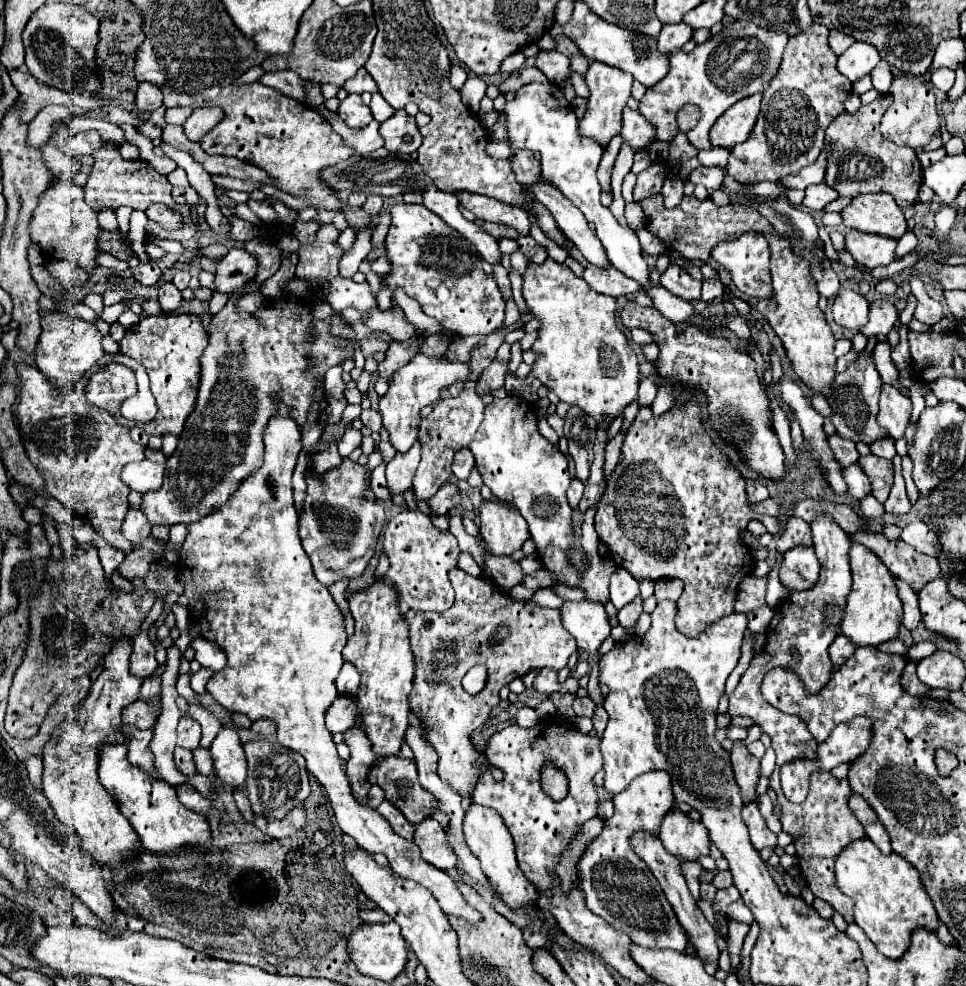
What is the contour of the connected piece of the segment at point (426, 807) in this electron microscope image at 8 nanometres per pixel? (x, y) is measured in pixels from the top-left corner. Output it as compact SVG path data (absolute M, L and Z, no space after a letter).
M387 756L381 764L373 766L369 772L369 782L385 790L385 798L393 802L411 824L419 824L429 818L437 808L435 798L419 786L415 774L415 760L401 756Z

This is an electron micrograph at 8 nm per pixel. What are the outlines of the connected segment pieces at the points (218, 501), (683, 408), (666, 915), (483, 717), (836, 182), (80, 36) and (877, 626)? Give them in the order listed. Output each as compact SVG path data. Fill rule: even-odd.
M251 280L245 286L245 292L231 294L225 308L219 314L215 314L209 322L207 328L209 344L201 356L201 380L199 380L195 410L189 414L185 422L185 428L179 436L177 450L167 458L167 478L163 480L163 486L155 492L147 492L141 502L145 516L153 526L197 522L203 516L221 508L229 500L229 496L239 488L243 478L255 474L255 470L263 466L263 430L269 418L277 414L277 404L281 402L287 404L291 408L291 416L303 430L309 408L315 402L315 392L323 390L325 372L331 366L341 364L343 360L355 354L355 346L347 338L331 334L333 314L323 320L317 320L313 316L315 310L313 296L289 294L289 298L283 298L283 302L281 300L269 302L261 306L255 314L241 312L237 306L239 298L245 294L259 294L259 292L261 286L255 280ZM313 322L317 328L317 346L307 346L303 338L307 326Z
M697 392L691 394L691 397L685 404L665 412L663 416L655 418L653 412L651 412L651 406L643 406L639 408L633 424L629 426L627 430L627 436L625 436L625 442L623 442L623 448L621 448L621 458L619 458L619 464L615 466L615 470L611 472L609 480L607 480L607 488L597 504L597 514L595 514L595 530L599 534L599 540L605 542L609 546L609 552L615 560L615 564L621 564L625 570L629 570L633 574L633 578L641 580L641 578L651 578L651 580L661 580L661 578L679 578L683 580L685 584L685 592L683 596L677 600L677 630L689 638L695 638L699 636L711 622L719 620L721 616L725 614L731 614L733 612L733 602L735 602L735 594L737 594L737 586L739 582L743 580L743 576L751 574L753 568L755 568L755 562L753 562L753 556L749 552L749 548L743 544L741 540L741 532L745 530L747 522L751 518L757 518L761 520L765 526L767 526L767 532L769 534L775 534L779 530L779 522L775 518L765 518L765 516L759 516L755 512L749 510L747 506L747 490L745 490L745 480L743 476L739 474L739 470L731 464L731 460L713 444L711 436L705 432L705 426L703 426L703 418L701 418L701 402L697 398L699 394Z
M651 770L649 774L635 778L627 790L613 796L613 804L615 814L605 820L603 832L589 844L577 864L587 908L599 914L607 924L629 934L629 938L639 946L687 952L687 934L675 918L675 912L657 878L629 848L629 836L635 830L649 830L657 834L661 818L673 806L671 774L667 774L667 770Z
M461 568L451 570L451 584L455 588L455 606L451 606L445 612L419 612L419 610L407 610L403 614L403 620L409 624L409 638L411 638L411 650L415 654L415 686L409 696L411 712L421 720L423 724L423 738L433 746L433 750L439 756L439 776L447 780L461 796L469 796L473 790L477 778L485 770L485 760L481 754L475 752L471 744L471 732L483 726L489 720L491 710L499 704L499 690L501 686L509 684L513 678L527 674L529 670L535 668L553 668L561 670L567 666L569 656L577 650L575 638L563 628L561 624L561 614L559 610L553 608L539 608L533 602L517 602L513 600L507 592L497 588L497 598L495 594L495 584L491 578L485 576L471 576L463 572ZM499 626L509 628L509 636L491 642L491 634L499 630ZM475 664L487 666L487 684L479 694L467 694L461 688L461 678L467 674L469 668Z
M881 94L871 104L861 106L855 114L837 116L831 122L825 140L833 142L833 150L827 164L825 182L835 188L839 196L849 198L863 192L887 192L901 208L907 208L917 202L917 192L923 184L923 168L913 148L897 146L881 134L879 126L887 106L891 106L891 96Z
M47 2L29 18L23 30L25 66L39 82L67 90L67 92L97 92L101 82L93 72L99 18L85 10L85 6L67 2Z
M853 542L849 550L851 572L853 572L853 586L847 596L845 616L841 622L841 630L845 636L855 640L857 646L867 644L881 644L897 636L897 628L903 618L903 602L895 590L895 578L889 568L879 560L875 552L867 546Z

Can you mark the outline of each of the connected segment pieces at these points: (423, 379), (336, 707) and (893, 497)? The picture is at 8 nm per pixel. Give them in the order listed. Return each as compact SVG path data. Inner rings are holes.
M415 354L409 364L399 368L391 380L387 394L379 400L379 412L383 416L383 428L389 430L389 442L397 448L397 452L407 452L413 442L417 442L419 428L419 410L427 404L439 400L439 392L455 382L467 382L467 364L451 362L445 358L429 358L425 354Z
M337 696L337 700L329 706L327 714L325 714L325 722L327 722L327 730L329 732L345 732L347 728L351 728L355 716L357 716L357 704L351 696Z
M901 456L893 458L893 466L895 466L895 484L893 484L891 494L889 494L887 502L885 502L885 512L901 516L901 514L907 514L909 508L911 508L911 502L909 502L907 492L905 492L903 474L901 474Z

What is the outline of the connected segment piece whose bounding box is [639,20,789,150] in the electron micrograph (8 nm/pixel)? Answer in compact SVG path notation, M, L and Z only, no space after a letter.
M735 20L719 34L699 44L693 52L671 52L667 76L655 86L647 88L639 102L639 112L655 126L657 140L673 140L679 132L675 120L679 108L689 102L697 104L701 108L701 122L687 134L687 138L697 150L711 150L709 130L715 120L741 98L767 90L769 82L779 70L787 40L789 36L783 32L763 30L753 22Z

